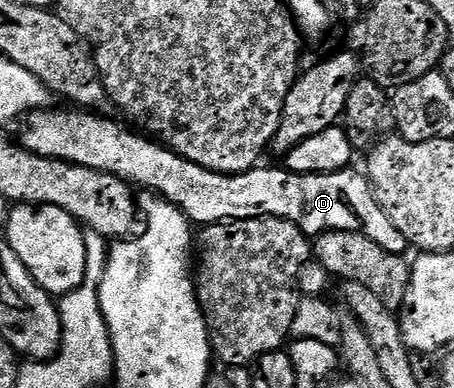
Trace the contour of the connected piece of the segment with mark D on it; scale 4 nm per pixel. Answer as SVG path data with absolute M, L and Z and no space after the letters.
M33 111L27 114L23 122L24 134L18 137L19 144L37 153L39 157L52 157L55 161L69 161L72 165L81 165L87 169L97 169L103 173L112 173L121 177L133 186L141 185L144 191L151 191L172 205L176 205L193 226L218 225L225 221L245 221L251 217L281 217L294 223L303 233L319 235L333 229L361 233L374 243L386 247L386 251L401 255L409 252L408 240L390 223L386 211L376 201L376 194L365 174L352 173L289 173L287 168L280 169L247 169L244 173L212 173L206 167L194 163L178 154L167 145L156 139L149 139L139 132L131 133L104 117L96 117L92 111L72 111L76 113L48 113L49 111Z

